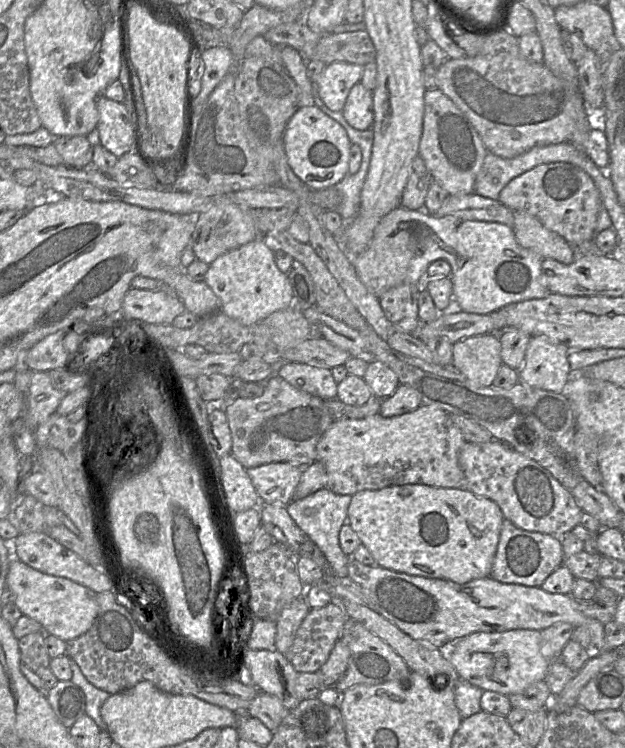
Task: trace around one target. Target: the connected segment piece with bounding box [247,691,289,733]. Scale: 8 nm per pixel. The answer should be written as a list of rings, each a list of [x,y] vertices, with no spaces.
[[[260,691],[250,703],[248,715],[261,721],[271,732],[277,730],[289,710],[275,696]]]

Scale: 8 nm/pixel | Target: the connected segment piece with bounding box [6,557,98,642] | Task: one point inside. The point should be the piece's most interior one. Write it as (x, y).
(65, 609)

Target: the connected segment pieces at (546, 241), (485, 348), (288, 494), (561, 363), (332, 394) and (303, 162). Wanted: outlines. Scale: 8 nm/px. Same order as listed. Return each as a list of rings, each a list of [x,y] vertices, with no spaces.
[[[513,211],[512,230],[521,247],[533,251],[542,259],[553,259],[562,264],[575,260],[572,245],[526,212]]]
[[[482,334],[454,343],[451,366],[481,387],[492,385],[502,365],[499,335]]]
[[[273,462],[246,469],[262,504],[286,506],[293,500],[304,467]]]
[[[534,336],[527,345],[519,382],[530,387],[560,393],[569,379],[568,348],[546,336]]]
[[[286,362],[278,375],[295,388],[323,400],[337,397],[337,383],[331,369],[313,367],[304,363]]]
[[[299,106],[287,122],[283,148],[293,173],[310,189],[335,185],[348,173],[351,142],[345,129],[316,106]]]

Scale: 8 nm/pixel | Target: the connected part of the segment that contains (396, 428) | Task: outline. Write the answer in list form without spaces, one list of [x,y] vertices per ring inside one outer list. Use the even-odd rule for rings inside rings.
[[[420,405],[412,412],[393,417],[377,413],[363,419],[335,420],[316,446],[315,461],[325,466],[326,488],[340,495],[352,496],[362,490],[405,484],[464,488],[458,455],[465,442],[450,414]]]

